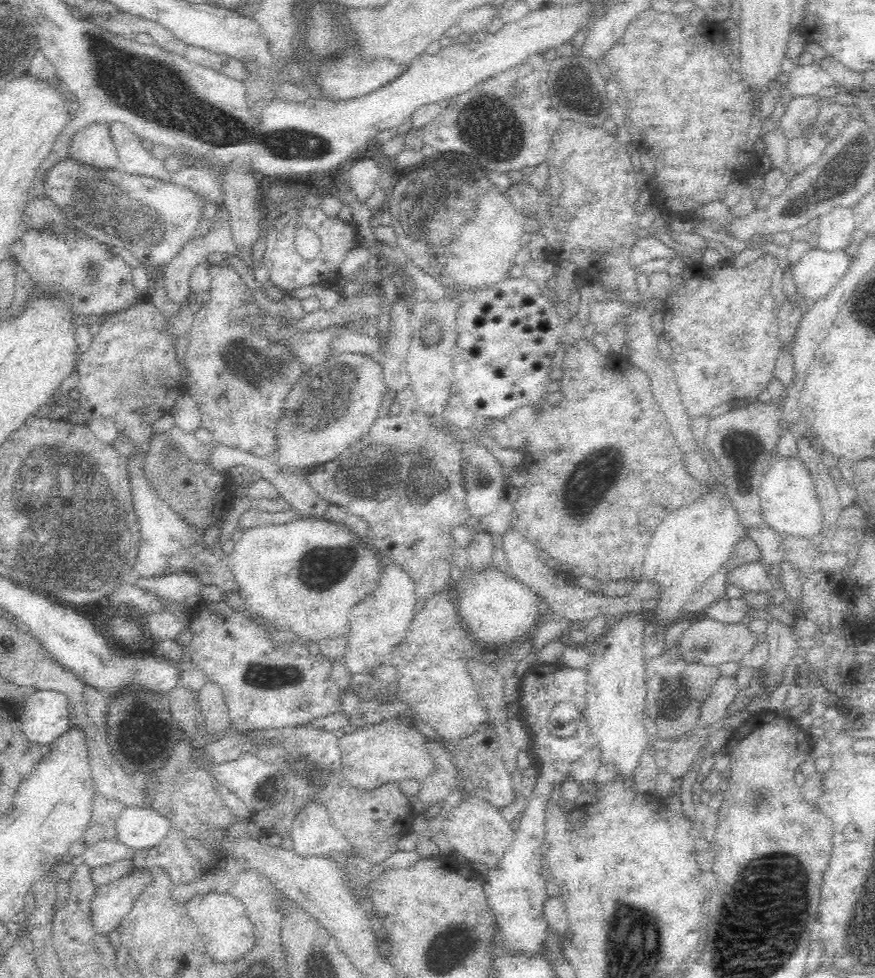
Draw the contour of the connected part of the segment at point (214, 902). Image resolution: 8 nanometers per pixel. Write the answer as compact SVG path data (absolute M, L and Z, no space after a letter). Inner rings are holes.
M218 892L196 894L184 904L184 912L194 922L196 930L200 932L200 936L202 936L206 948L208 948L208 956L214 962L234 960L234 958L242 956L254 942L252 924L246 918L244 906L236 898L232 898L228 894L218 894Z

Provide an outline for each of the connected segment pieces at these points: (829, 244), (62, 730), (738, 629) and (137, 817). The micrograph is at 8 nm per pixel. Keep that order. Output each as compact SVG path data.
M836 207L820 222L820 248L840 250L852 242L854 234L854 214L850 208Z
M56 689L36 690L26 700L26 706L20 712L20 722L24 733L31 743L37 746L44 744L47 748L64 736L70 733L73 727L72 711L70 711L70 701L68 695Z
M702 616L681 637L680 650L686 653L688 659L698 659L704 663L722 664L723 662L740 662L756 646L762 644L764 637L756 634L748 627L747 622L728 624L712 617Z
M124 808L114 824L116 840L132 850L154 846L168 832L168 824L162 816L140 808Z

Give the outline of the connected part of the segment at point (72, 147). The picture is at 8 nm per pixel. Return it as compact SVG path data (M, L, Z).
M94 122L74 131L67 144L67 160L95 170L119 166L119 153L102 122Z

